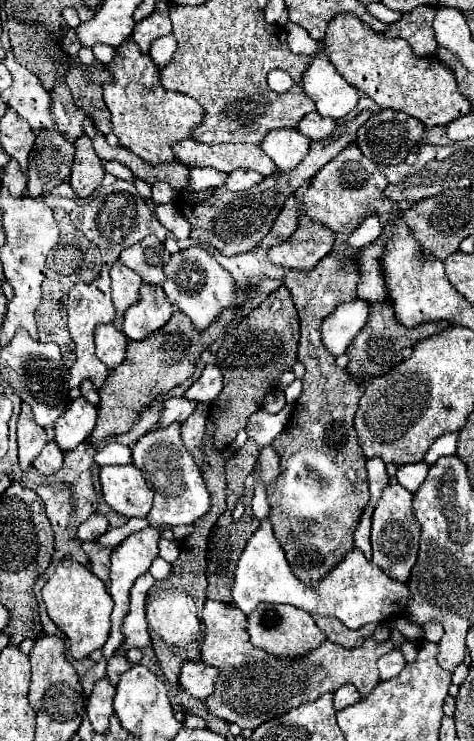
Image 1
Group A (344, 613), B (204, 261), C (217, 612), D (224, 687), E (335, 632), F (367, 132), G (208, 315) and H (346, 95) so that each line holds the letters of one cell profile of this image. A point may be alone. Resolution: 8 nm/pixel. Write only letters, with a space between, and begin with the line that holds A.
A
B G
C D
E
F
H

